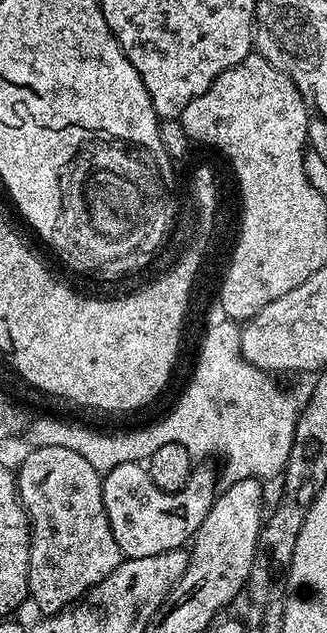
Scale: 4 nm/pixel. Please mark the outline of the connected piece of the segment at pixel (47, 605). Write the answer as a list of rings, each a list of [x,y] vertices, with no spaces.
[[[43,446],[33,447],[29,451],[31,454],[22,462],[22,467],[17,467],[16,481],[18,483],[18,497],[22,499],[22,507],[32,523],[32,535],[30,537],[30,598],[43,611],[43,615],[58,614],[74,605],[75,602],[85,599],[93,586],[98,586],[120,565],[124,560],[122,549],[118,547],[116,536],[113,535],[110,527],[108,512],[104,506],[104,496],[102,495],[102,479],[103,475],[99,474],[96,468],[92,468],[92,464],[88,464],[88,460],[84,460],[84,456],[78,455],[76,452],[70,451],[69,448],[44,448]]]

